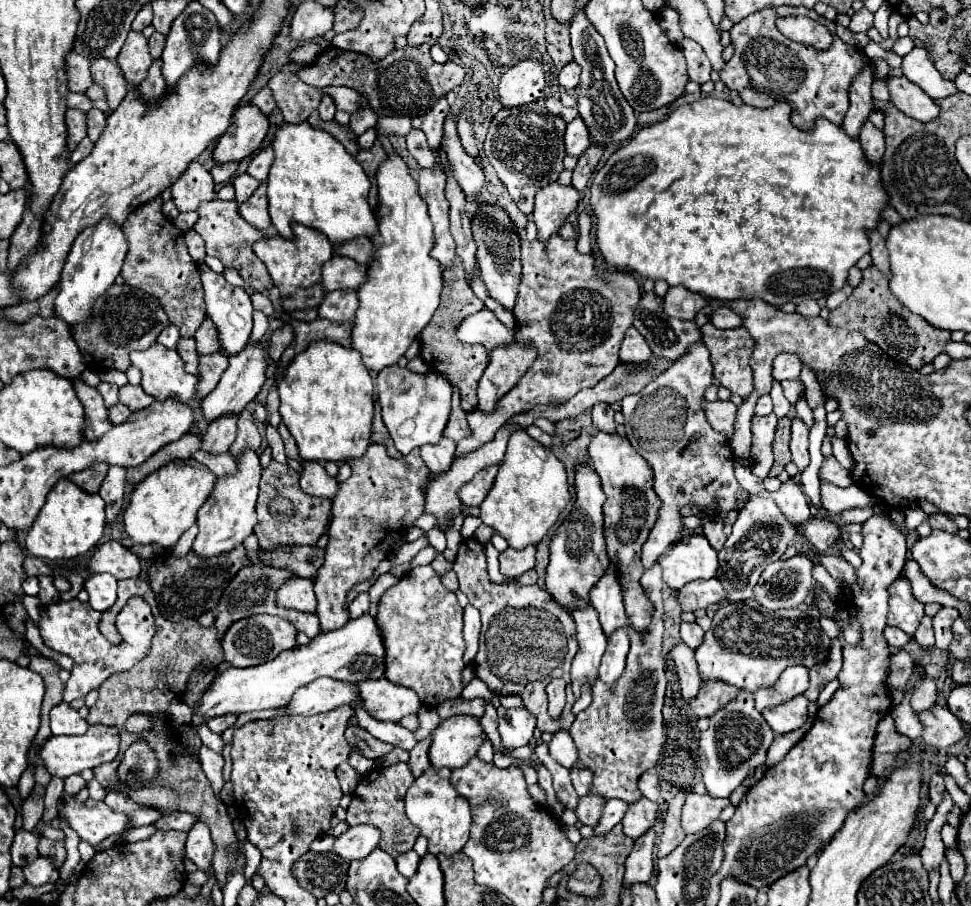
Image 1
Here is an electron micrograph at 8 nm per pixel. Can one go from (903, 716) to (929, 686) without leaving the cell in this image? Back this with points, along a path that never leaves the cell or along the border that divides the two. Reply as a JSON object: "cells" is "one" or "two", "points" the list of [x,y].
{"cells":"two","points":[[914,690],[914,692],[912,692],[910,704],[912,710],[914,710],[914,712],[918,715]]}

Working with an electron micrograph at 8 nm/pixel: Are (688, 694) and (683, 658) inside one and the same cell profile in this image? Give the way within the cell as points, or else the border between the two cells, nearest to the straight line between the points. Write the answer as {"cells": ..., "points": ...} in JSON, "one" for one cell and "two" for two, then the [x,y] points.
{"cells":"one","points":[[693,676]]}

